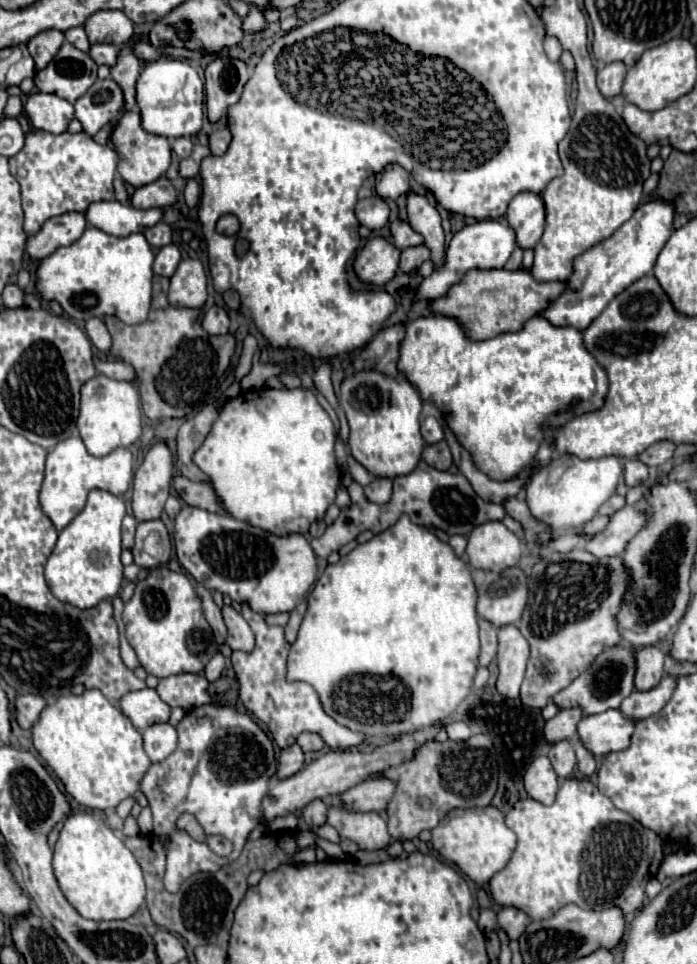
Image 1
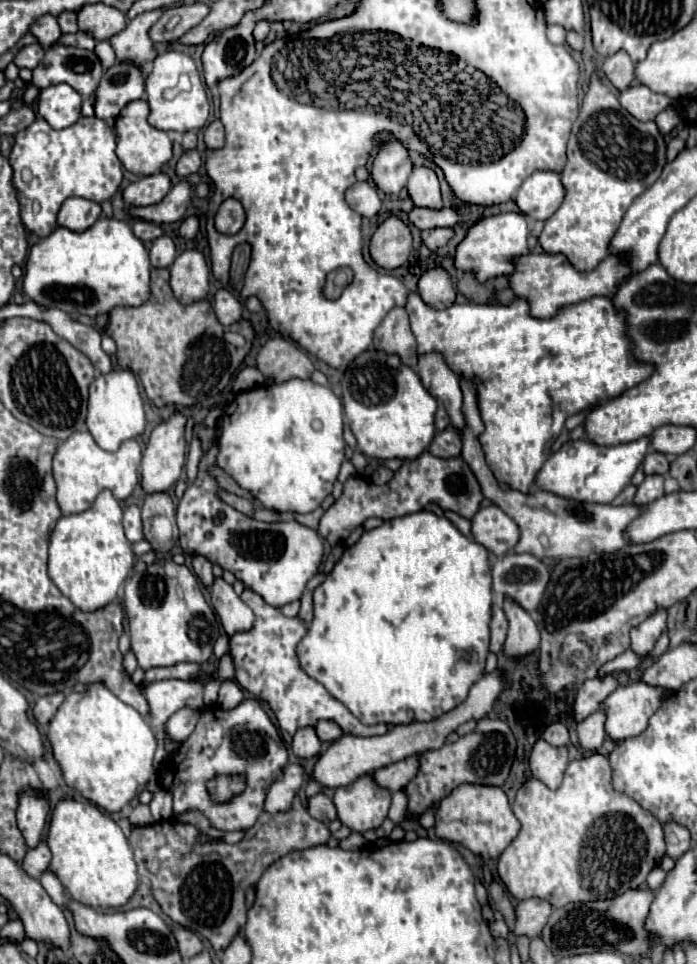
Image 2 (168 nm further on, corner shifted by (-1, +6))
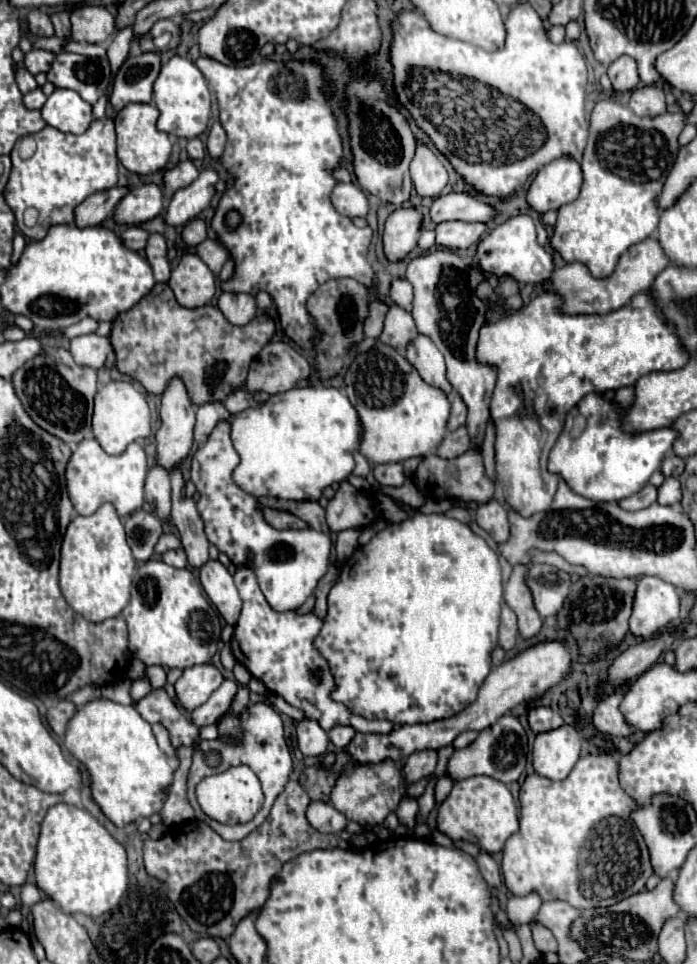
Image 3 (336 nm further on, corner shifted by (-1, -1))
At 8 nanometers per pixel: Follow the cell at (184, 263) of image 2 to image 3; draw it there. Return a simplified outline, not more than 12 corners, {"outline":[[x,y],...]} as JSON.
{"outline":[[189,253],[171,271],[181,307],[213,299],[215,275]]}

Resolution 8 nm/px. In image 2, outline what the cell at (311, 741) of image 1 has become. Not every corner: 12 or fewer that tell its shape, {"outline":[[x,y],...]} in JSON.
{"outline":[[331,720],[315,724],[317,736],[323,742],[333,742],[343,736],[343,730]]}

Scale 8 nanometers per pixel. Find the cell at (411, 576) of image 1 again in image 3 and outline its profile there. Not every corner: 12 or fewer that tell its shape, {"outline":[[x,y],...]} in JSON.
{"outline":[[445,515],[341,569],[331,699],[431,723],[491,669],[501,567]]}

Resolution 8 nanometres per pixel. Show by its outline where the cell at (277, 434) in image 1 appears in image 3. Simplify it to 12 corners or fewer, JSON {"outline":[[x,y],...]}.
{"outline":[[295,387],[231,421],[233,481],[319,501],[353,471],[359,417]]}

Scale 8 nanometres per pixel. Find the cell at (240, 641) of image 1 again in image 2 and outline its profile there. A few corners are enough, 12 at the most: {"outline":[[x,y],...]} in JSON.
{"outline":[[223,578],[211,586],[211,604],[229,636],[253,626],[251,608]]}

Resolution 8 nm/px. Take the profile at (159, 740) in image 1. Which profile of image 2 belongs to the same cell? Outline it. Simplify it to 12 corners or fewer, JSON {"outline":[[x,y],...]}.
{"outline":[[177,710],[165,724],[167,736],[183,742],[193,732],[199,710]]}

